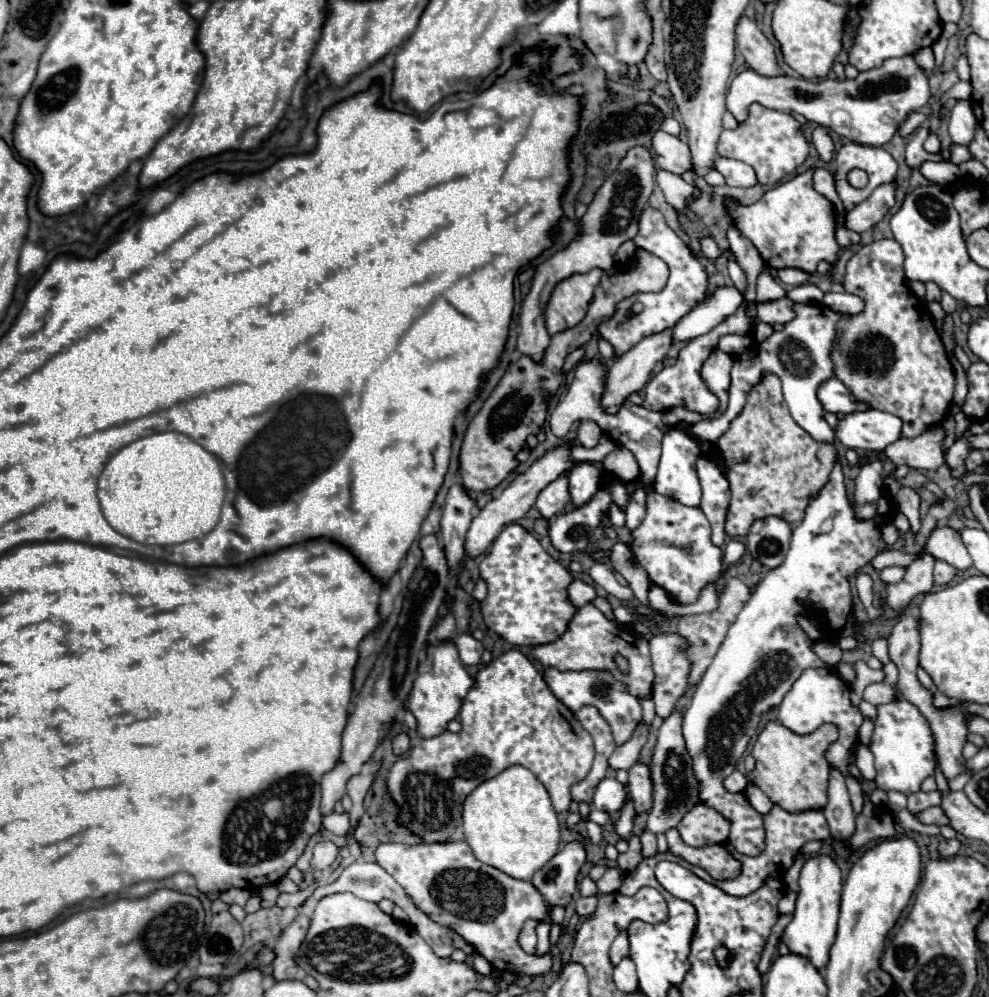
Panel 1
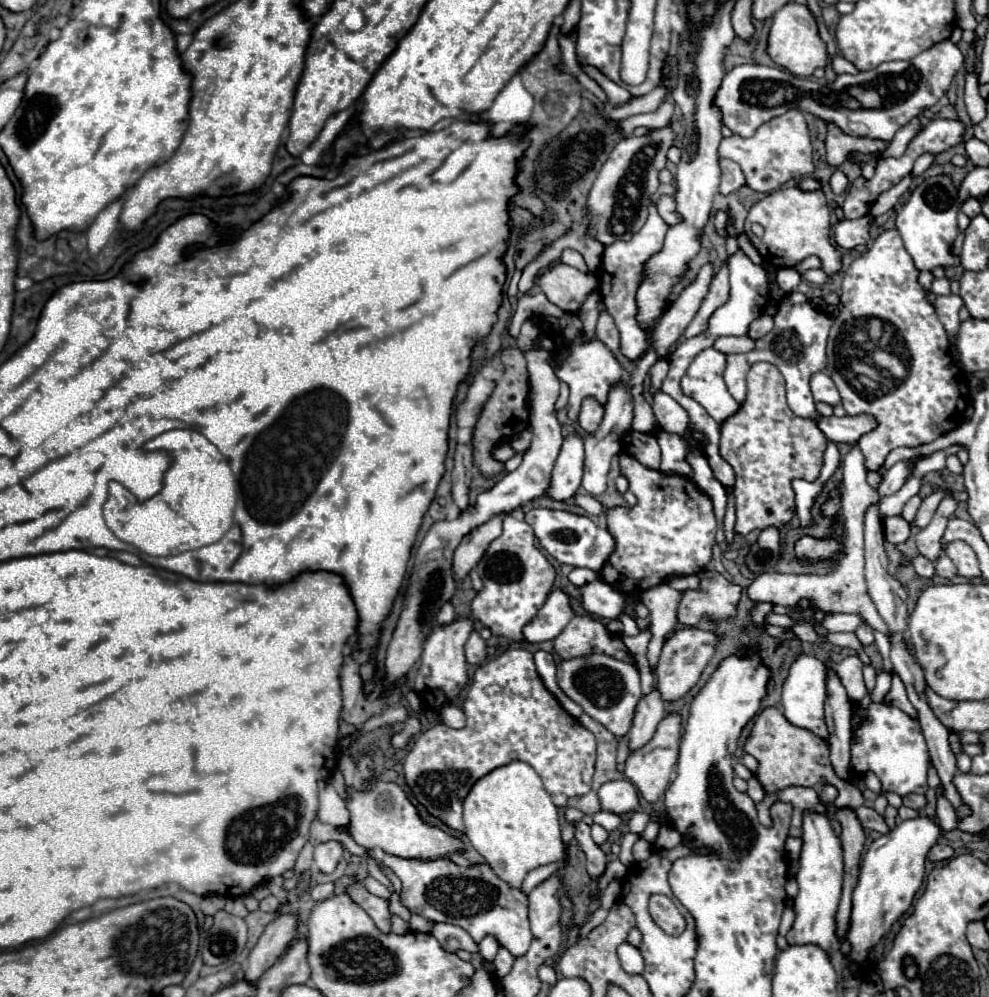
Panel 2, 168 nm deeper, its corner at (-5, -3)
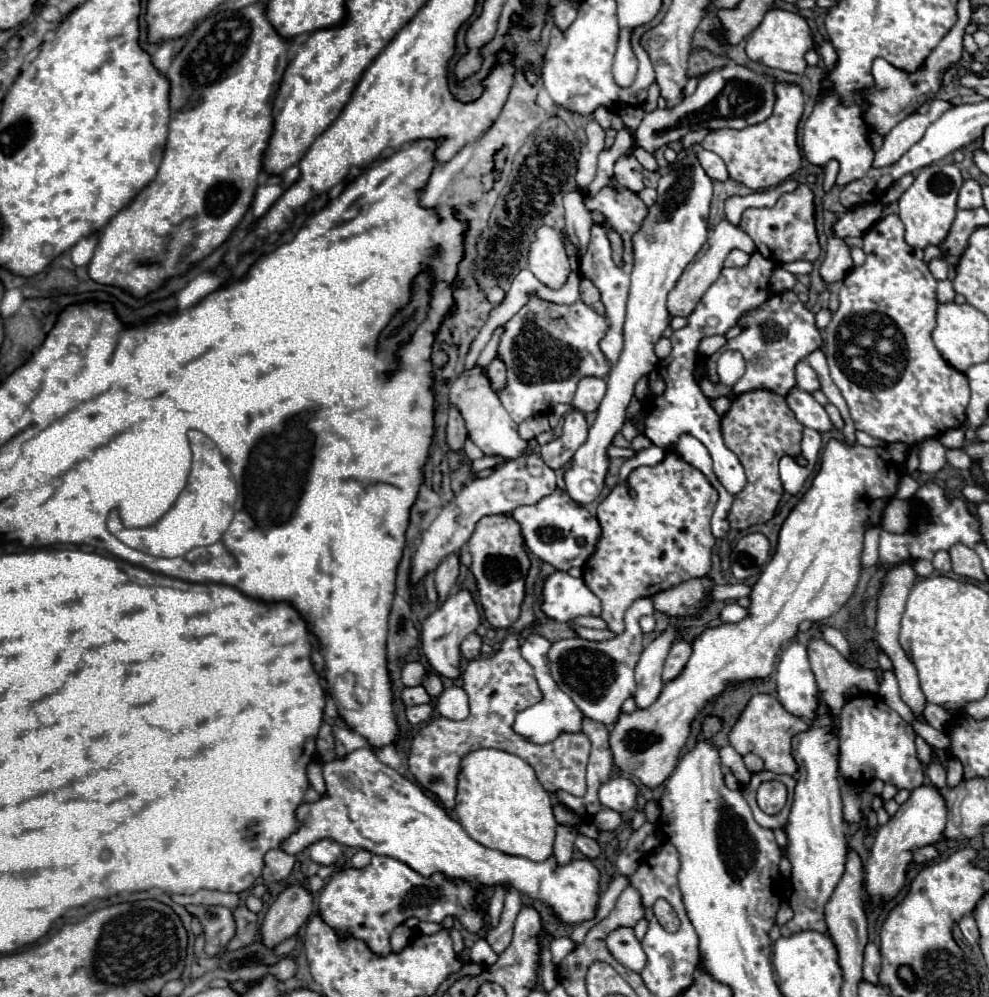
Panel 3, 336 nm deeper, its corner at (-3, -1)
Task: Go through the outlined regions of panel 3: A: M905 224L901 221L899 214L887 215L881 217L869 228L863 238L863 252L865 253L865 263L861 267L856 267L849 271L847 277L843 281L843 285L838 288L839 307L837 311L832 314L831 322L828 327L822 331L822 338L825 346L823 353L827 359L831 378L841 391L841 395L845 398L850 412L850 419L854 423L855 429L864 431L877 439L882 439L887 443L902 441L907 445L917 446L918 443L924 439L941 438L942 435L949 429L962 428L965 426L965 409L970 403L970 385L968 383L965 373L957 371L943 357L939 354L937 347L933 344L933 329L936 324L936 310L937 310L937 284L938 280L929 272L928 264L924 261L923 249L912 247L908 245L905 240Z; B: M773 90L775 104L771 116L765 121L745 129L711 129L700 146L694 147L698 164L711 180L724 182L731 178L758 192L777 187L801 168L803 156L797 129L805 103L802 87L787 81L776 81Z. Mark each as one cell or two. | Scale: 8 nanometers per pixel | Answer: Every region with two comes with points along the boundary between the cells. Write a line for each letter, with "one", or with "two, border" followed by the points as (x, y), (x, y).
A: one
B: two, border (699, 146), (712, 150), (724, 163), (727, 174), (730, 177)

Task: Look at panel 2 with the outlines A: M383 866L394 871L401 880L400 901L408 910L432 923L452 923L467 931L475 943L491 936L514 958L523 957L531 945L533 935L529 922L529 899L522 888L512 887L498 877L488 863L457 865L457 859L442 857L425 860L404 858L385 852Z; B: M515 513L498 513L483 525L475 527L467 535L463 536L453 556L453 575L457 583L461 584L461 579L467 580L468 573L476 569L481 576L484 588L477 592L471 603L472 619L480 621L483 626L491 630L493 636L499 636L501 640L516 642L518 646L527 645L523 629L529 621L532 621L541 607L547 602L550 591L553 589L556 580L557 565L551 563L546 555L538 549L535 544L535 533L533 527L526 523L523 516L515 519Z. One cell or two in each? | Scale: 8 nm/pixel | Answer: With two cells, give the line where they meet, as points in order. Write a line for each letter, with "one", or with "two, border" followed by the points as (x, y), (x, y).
A: one
B: two, border (507, 514), (502, 520), (501, 533), (487, 547), (475, 568)

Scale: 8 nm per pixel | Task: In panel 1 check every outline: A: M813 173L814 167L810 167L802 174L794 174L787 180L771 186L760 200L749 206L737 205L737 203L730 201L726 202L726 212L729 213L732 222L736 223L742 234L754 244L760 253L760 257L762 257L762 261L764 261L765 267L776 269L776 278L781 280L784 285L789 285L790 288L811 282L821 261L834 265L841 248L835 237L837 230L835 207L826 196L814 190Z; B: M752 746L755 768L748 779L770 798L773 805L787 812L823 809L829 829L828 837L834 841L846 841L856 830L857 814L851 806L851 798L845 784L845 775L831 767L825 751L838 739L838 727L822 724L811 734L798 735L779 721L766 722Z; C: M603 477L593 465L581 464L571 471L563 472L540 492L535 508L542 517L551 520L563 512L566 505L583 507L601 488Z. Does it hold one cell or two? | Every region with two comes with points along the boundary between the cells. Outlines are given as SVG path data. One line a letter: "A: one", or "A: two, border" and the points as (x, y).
A: two, border (776, 270), (781, 267), (798, 267), (803, 271), (807, 271), (812, 276)
B: two, border (831, 767), (828, 770), (827, 777), (827, 801), (823, 808)
C: two, border (569, 471), (568, 491), (571, 503)

